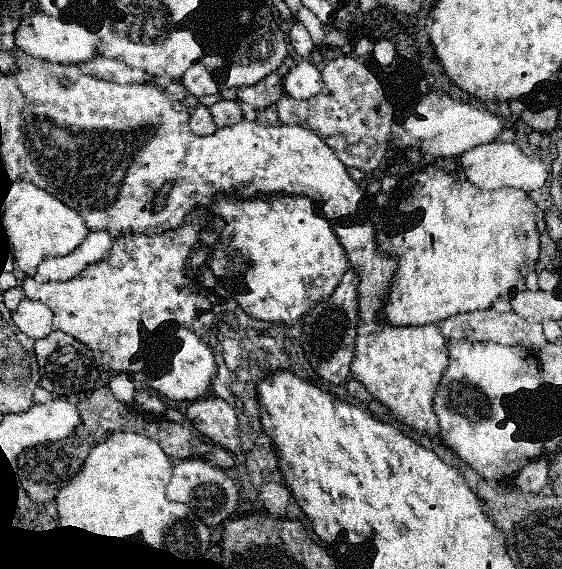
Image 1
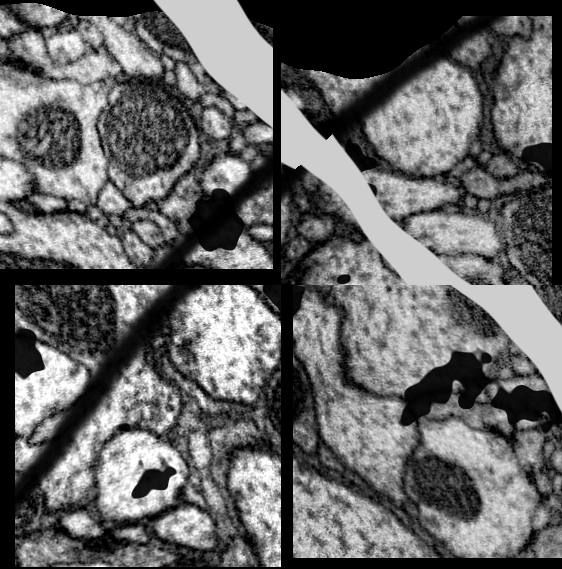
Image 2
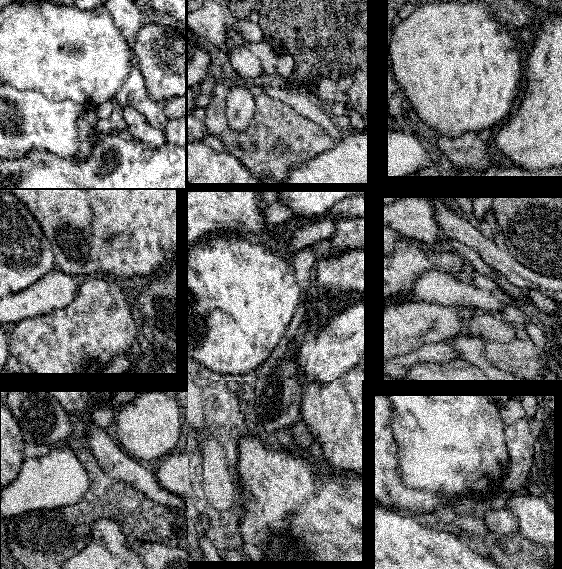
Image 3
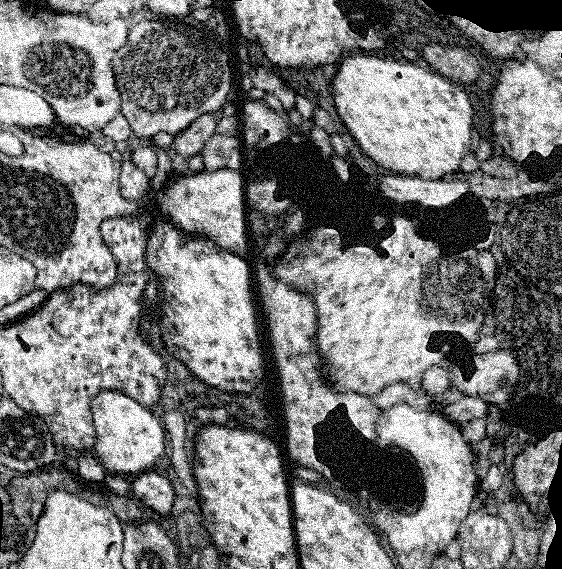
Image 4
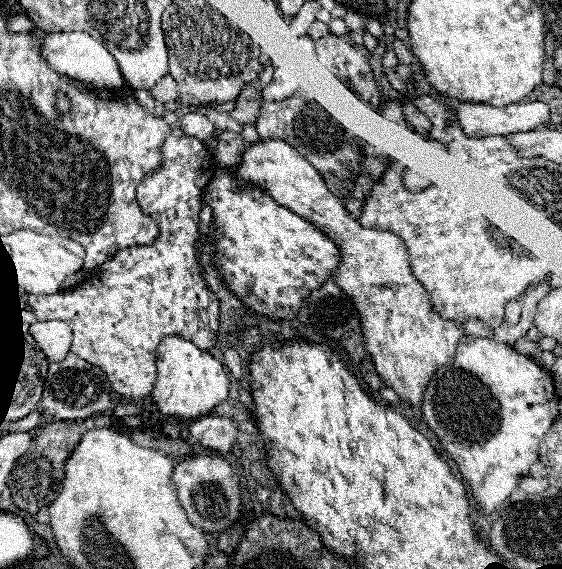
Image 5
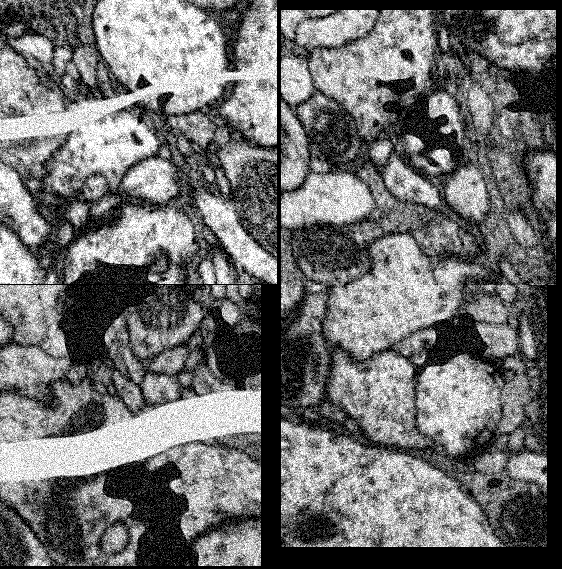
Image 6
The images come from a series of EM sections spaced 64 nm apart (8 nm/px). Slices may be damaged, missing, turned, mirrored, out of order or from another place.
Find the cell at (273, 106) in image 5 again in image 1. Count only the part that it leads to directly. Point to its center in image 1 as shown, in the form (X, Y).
(353, 116)

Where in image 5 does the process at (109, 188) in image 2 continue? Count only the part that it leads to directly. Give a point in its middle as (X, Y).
(167, 90)

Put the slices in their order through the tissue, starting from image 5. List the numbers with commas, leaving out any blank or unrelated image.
5, 4, 2, 1, 6, 3

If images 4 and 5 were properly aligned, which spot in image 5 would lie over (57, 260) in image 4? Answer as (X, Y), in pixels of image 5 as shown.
(101, 237)

